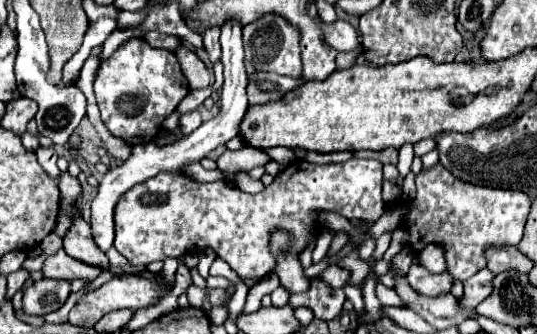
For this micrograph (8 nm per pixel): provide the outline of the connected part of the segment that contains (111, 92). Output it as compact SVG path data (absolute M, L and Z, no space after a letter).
M130 39L100 63L94 95L108 131L130 145L140 145L150 143L160 133L166 115L188 95L188 83L172 51L150 47L144 39Z

